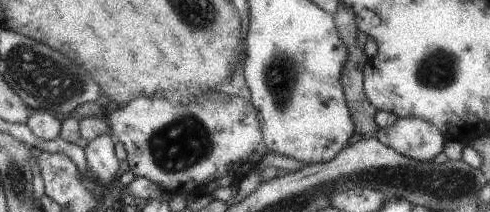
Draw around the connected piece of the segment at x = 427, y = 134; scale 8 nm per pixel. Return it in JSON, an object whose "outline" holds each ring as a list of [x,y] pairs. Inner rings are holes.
{"outline":[[[397,117],[390,127],[377,128],[375,138],[396,153],[420,162],[431,162],[446,141],[432,123],[417,117]]]}

